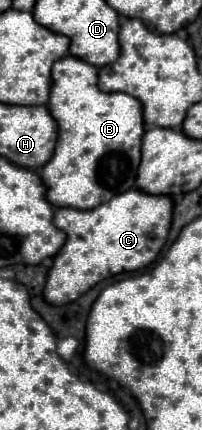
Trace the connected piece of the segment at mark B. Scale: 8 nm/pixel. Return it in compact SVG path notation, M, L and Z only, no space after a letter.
M72 55L62 57L52 65L52 85L48 111L58 123L58 141L50 161L40 169L40 179L46 187L46 199L54 207L92 209L108 199L134 189L140 163L140 143L144 133L142 105L128 93L104 93L98 89L98 69Z

